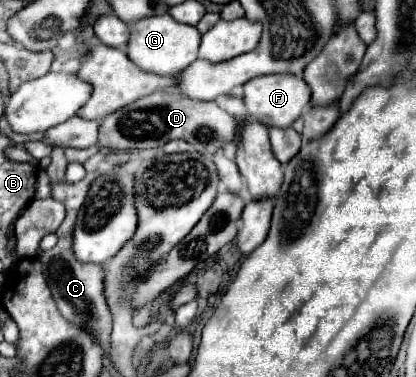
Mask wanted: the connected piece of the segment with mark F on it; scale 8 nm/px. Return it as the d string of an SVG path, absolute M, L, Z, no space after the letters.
M279 73L279 75L255 77L253 81L249 81L249 85L245 85L243 89L243 99L251 119L267 127L291 127L291 123L299 119L303 109L311 103L311 93L303 77L293 77L291 73Z

